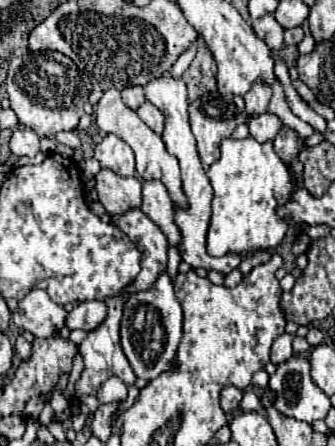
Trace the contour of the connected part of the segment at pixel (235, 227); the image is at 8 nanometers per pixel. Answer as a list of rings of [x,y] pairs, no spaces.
[[[252,137],[242,141],[224,139],[220,145],[220,159],[208,167],[206,175],[214,187],[208,227],[208,253],[212,257],[224,257],[228,253],[246,255],[260,249],[274,249],[282,243],[288,223],[280,221],[276,207],[288,201],[292,181],[290,169],[274,153],[272,141],[258,143]]]

